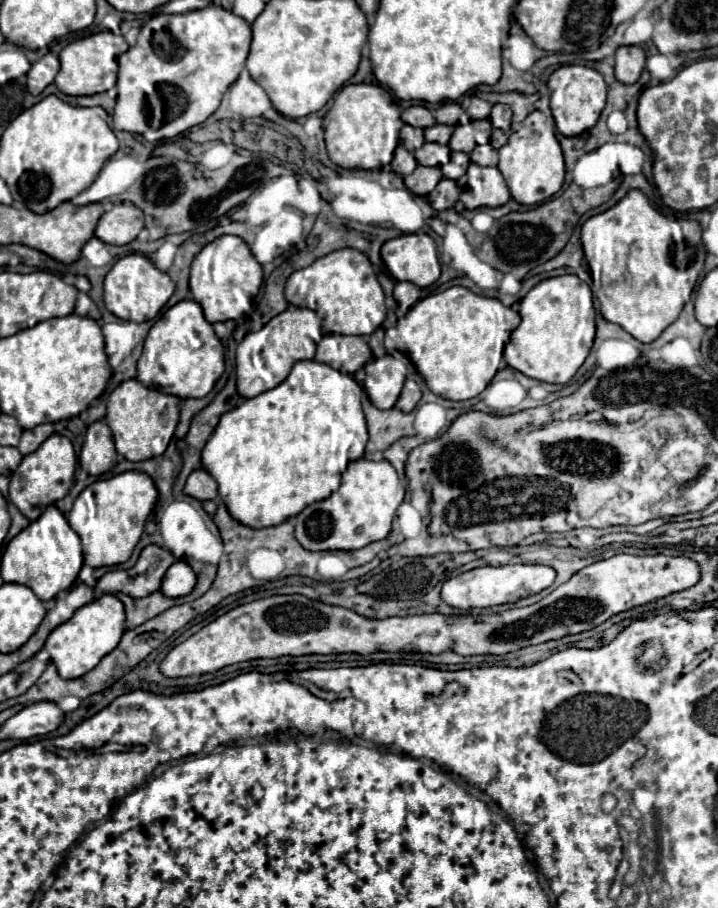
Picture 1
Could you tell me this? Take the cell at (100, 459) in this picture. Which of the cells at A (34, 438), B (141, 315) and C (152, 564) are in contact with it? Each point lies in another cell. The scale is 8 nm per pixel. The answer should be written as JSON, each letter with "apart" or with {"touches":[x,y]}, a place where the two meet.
{"A":"apart","B":"apart","C":"apart"}

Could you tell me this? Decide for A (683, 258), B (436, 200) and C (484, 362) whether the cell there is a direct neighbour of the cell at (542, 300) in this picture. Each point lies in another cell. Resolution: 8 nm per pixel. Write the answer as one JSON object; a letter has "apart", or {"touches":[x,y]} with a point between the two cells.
{"A":{"touches":[592,294]},"B":"apart","C":{"touches":[511,333]}}

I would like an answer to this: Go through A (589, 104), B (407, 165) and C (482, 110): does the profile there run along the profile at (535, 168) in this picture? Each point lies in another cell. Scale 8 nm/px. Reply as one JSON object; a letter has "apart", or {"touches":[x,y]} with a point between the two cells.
{"A":{"touches":[553,120]},"B":"apart","C":"apart"}

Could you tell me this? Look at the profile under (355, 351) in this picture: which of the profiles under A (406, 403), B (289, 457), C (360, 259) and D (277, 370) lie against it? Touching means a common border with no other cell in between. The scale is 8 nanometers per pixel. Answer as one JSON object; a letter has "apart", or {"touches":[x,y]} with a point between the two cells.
{"A":"apart","B":{"touches":[334,368]},"C":{"touches":[344,334]},"D":{"touches":[317,345]}}

